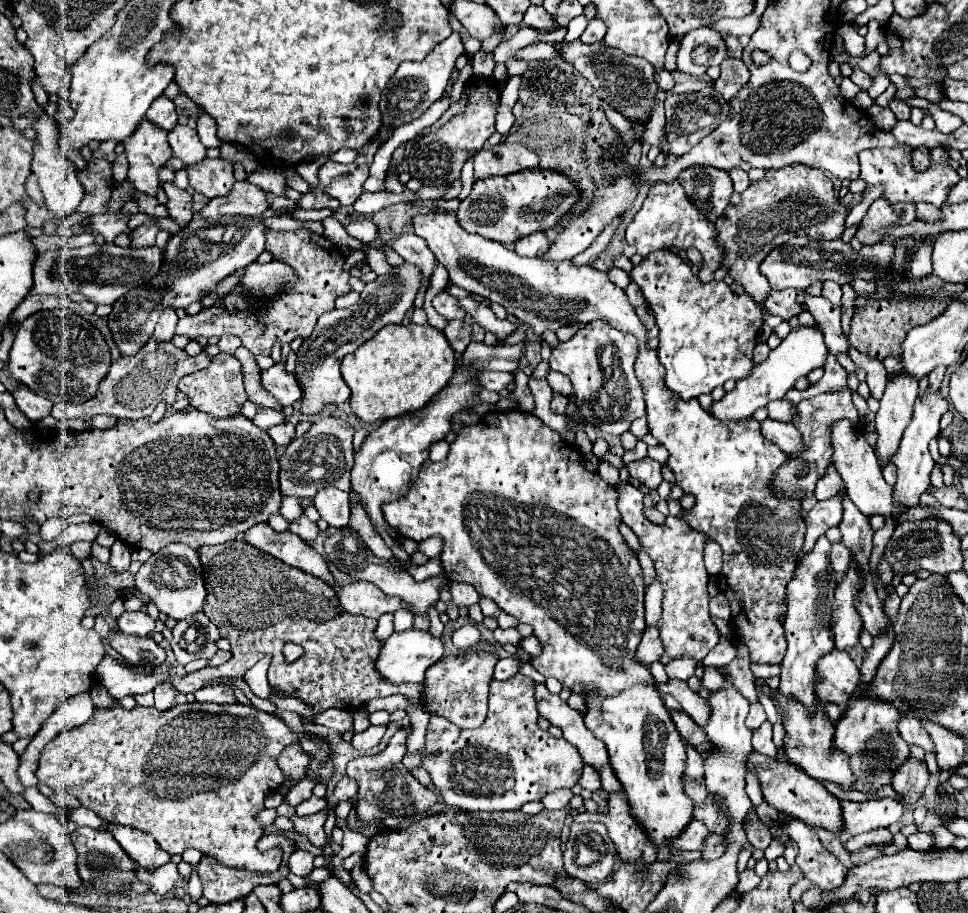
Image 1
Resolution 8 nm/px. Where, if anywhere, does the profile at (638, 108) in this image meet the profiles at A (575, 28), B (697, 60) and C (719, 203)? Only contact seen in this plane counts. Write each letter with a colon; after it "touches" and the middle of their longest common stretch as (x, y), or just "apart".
A: touches (570, 41)
B: apart
C: apart

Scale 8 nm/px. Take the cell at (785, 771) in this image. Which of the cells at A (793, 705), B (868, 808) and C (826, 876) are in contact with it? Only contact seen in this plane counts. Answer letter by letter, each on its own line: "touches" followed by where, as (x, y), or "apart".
A: touches (802, 770)
B: touches (841, 819)
C: touches (803, 821)

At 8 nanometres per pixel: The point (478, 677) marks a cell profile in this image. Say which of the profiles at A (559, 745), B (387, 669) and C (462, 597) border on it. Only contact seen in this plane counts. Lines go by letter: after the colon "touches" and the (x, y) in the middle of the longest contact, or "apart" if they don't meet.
A: touches (463, 727)
B: touches (430, 666)
C: apart

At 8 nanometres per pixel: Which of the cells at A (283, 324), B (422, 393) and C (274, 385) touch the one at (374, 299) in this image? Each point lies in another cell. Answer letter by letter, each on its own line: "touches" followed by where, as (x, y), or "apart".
A: touches (317, 321)
B: touches (354, 351)
C: touches (299, 384)

